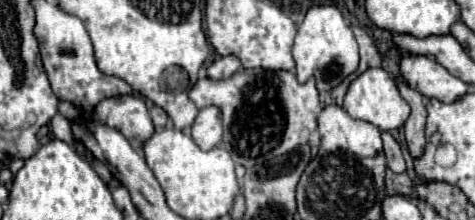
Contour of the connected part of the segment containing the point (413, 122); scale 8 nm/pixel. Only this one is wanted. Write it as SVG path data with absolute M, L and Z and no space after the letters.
M405 83L399 85L399 91L401 91L401 97L411 105L411 115L403 127L407 147L409 147L411 157L419 159L419 157L423 157L425 143L427 143L425 133L423 133L423 129L425 129L425 99L421 93L409 89Z

